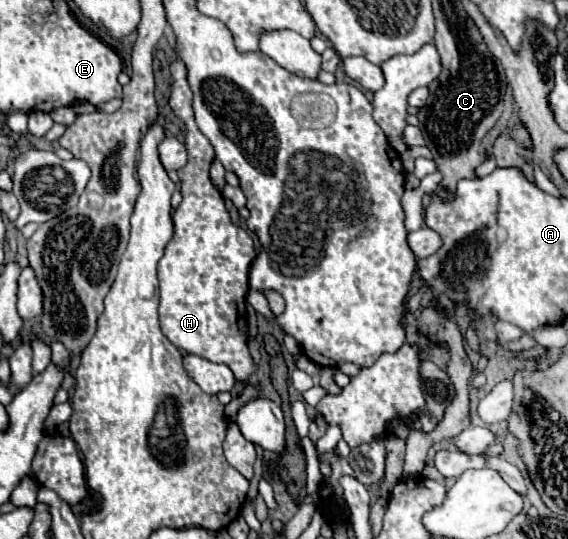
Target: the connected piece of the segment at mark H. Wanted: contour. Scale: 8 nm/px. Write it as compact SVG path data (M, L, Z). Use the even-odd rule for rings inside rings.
M174 61L172 77L170 105L186 123L188 163L178 171L182 203L172 213L174 237L158 263L160 327L178 349L214 363L224 363L238 381L246 381L256 371L246 343L248 269L256 251L248 233L230 221L222 193L210 181L208 169L214 159L214 149L194 123L192 91L182 61Z

